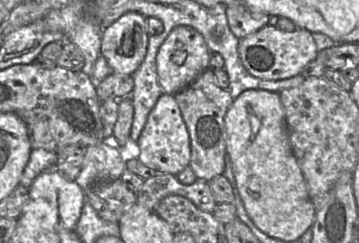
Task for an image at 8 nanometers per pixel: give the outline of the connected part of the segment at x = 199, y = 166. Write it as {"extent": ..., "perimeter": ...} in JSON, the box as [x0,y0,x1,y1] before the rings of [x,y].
{"extent":[174,68,234,181],"perimeter":[[[212,68],[204,70],[189,86],[174,94],[190,136],[189,165],[199,180],[209,181],[225,170],[225,115],[234,101],[228,89],[220,88]]]}

